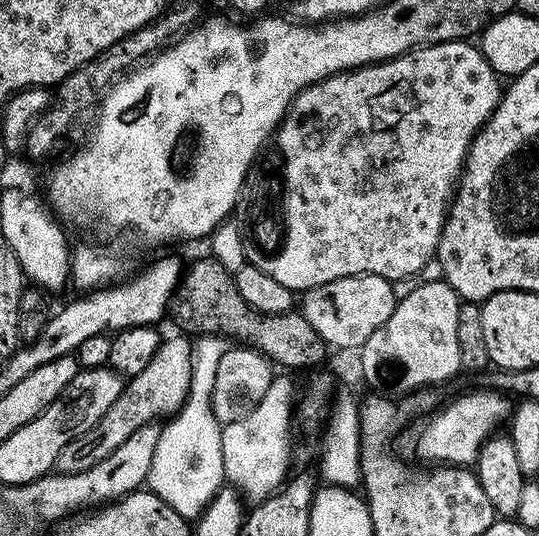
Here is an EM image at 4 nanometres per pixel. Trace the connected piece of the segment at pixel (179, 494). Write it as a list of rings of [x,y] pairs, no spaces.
[[[205,334],[196,339],[193,349],[193,366],[191,390],[184,406],[169,421],[162,425],[159,443],[155,448],[155,455],[151,462],[151,470],[148,471],[146,487],[159,497],[172,505],[174,509],[185,519],[196,519],[210,501],[217,495],[224,485],[225,474],[222,448],[222,425],[215,418],[213,410],[213,394],[216,371],[219,370],[219,360],[230,348],[226,337]]]

